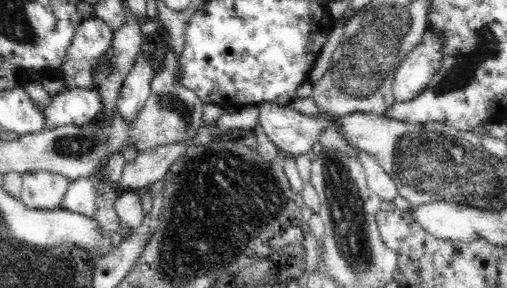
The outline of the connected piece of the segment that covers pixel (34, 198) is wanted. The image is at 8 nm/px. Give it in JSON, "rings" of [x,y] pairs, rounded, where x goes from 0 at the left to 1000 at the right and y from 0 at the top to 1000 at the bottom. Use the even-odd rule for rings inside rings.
{"rings":[[[87,587],[51,597],[39,694],[61,726],[110,729],[120,722],[126,670],[140,635],[118,604]]]}

